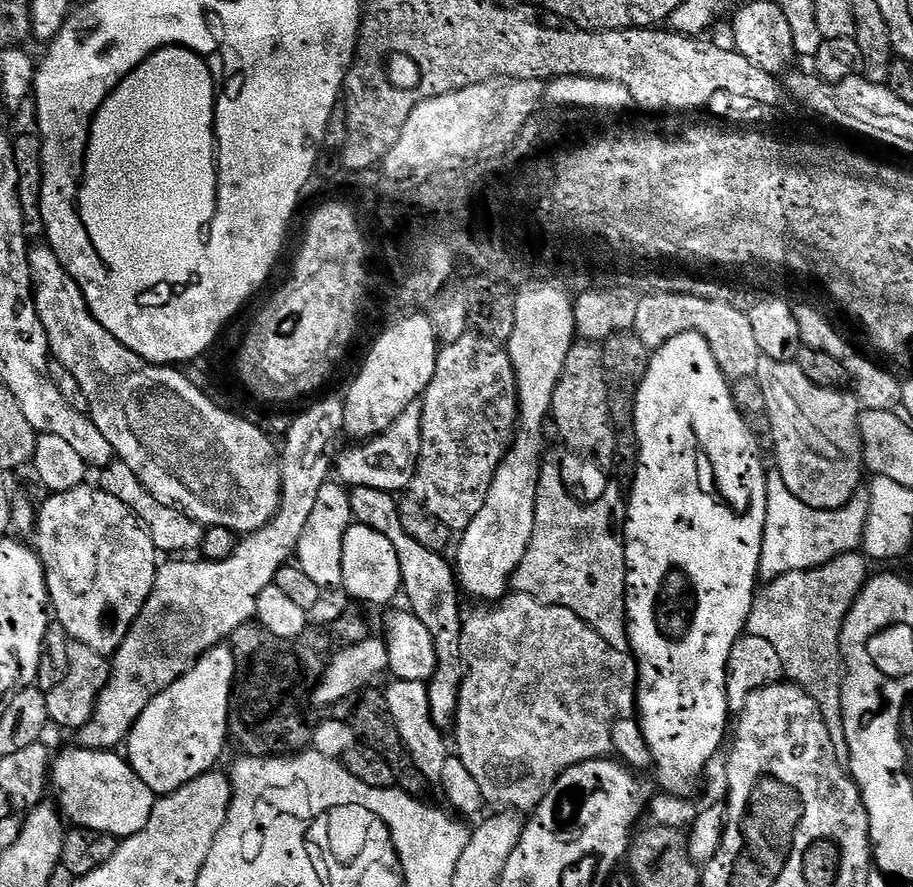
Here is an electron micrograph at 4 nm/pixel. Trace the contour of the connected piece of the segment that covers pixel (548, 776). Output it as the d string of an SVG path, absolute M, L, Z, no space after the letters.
M513 591L489 608L492 608L489 612L476 612L469 620L467 617L460 626L458 663L462 669L462 675L454 719L454 733L456 732L454 756L462 762L462 766L466 766L466 771L474 778L474 782L478 782L478 790L482 790L485 805L497 804L495 807L500 810L515 810L520 814L528 814L539 806L548 785L560 773L572 768L575 764L607 757L612 752L612 723L621 714L633 711L638 687L638 669L627 651L610 646L591 626L582 622L578 614L562 606L544 604L541 600L535 600L533 596Z

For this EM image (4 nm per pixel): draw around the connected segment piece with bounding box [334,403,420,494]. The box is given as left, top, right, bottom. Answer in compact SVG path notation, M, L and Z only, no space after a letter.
M419 403L406 406L402 414L392 423L386 431L379 436L372 437L367 442L353 443L353 448L348 448L340 457L334 460L334 476L339 483L349 489L369 488L370 490L382 490L393 494L400 494L400 491L407 489L412 482L412 472L416 469L416 457L420 449L420 405Z

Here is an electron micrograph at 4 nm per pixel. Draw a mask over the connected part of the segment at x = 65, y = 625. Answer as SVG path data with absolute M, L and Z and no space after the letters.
M82 483L65 492L51 493L36 513L34 551L44 569L44 587L51 615L59 631L66 633L101 657L111 657L136 621L156 577L158 553L144 525L118 498L106 494L98 486Z

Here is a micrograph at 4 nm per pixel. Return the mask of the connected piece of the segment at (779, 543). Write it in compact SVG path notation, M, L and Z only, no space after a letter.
M769 471L766 479L766 518L759 570L759 575L765 581L773 580L782 574L817 568L861 547L864 521L868 519L867 495L857 494L841 508L818 510L814 506L806 506L806 502L798 502L798 498L794 498L794 494L786 490L786 482L782 482L779 472Z

